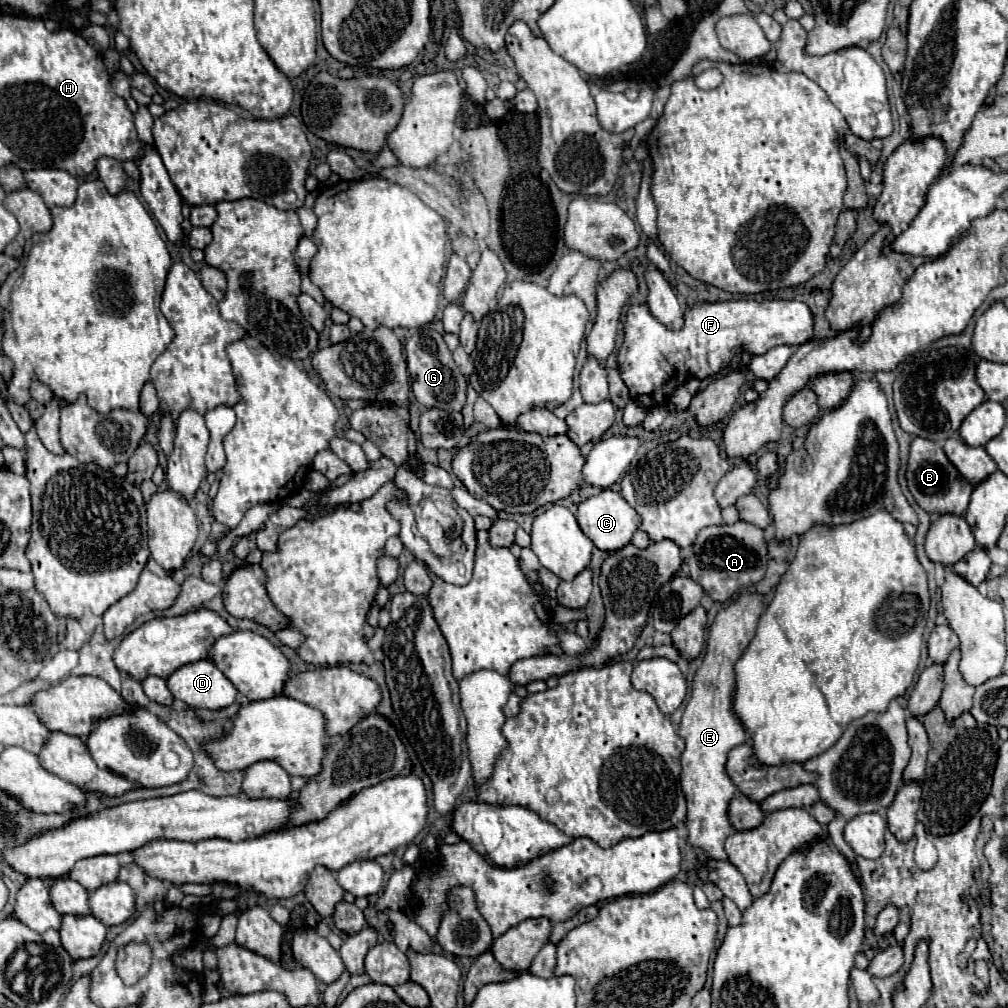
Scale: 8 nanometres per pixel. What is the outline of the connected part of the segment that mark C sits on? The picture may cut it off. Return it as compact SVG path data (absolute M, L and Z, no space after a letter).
M604 489L598 495L578 505L578 523L586 537L602 551L618 551L630 543L634 531L640 527L640 515L624 501L624 497L612 489Z

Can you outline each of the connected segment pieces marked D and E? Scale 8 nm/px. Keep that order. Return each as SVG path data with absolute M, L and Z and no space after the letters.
M210 659L176 669L166 683L172 695L192 709L224 709L234 703L238 693Z
M742 595L716 615L716 621L710 627L706 657L694 675L692 697L684 709L678 729L678 735L686 741L680 781L688 803L688 843L702 851L708 859L726 859L724 841L734 833L734 827L728 819L728 805L738 789L726 773L726 759L732 747L746 741L746 729L732 709L732 697L736 689L734 663L754 639L762 611L764 607L760 595Z

